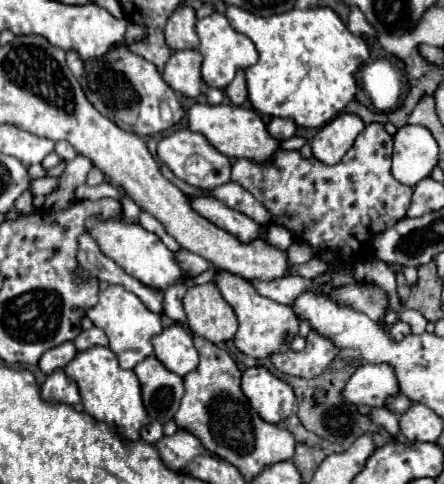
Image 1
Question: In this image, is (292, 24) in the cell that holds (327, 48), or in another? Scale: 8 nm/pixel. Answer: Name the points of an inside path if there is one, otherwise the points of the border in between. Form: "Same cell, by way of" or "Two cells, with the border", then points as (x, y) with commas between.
Same cell, by way of (325, 48)

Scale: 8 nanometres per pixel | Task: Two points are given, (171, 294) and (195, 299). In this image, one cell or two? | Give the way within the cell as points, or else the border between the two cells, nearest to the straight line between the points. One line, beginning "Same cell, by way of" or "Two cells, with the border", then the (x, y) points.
Two cells, with the border (186, 326), (187, 314), (185, 313), (183, 307), (183, 299), (186, 295), (186, 292), (188, 291), (190, 284)

